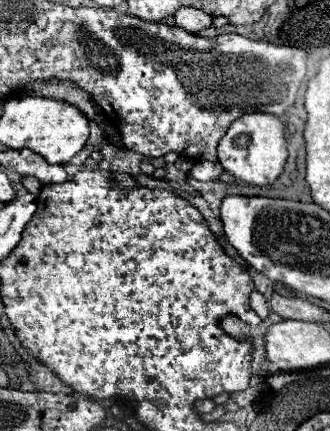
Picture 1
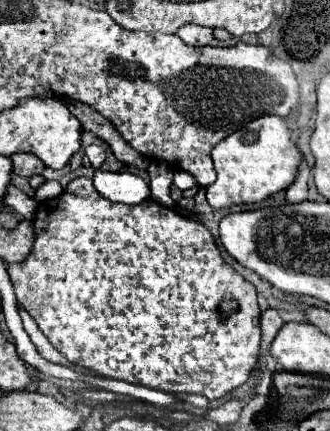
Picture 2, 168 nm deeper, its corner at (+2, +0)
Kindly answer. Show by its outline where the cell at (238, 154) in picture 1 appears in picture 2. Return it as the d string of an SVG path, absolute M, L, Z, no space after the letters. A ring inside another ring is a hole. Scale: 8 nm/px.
M260 116L226 140L222 140L212 150L212 160L216 168L216 182L206 188L206 200L212 208L228 208L232 204L260 202L284 188L288 188L298 172L302 154L292 140L286 118L280 116Z

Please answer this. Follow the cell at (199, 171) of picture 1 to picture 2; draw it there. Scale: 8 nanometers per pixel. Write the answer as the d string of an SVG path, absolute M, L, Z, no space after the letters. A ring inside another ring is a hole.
M178 170L174 174L174 186L178 186L180 190L188 190L188 188L194 188L198 182L196 178L190 174L190 172L184 172L184 170Z

